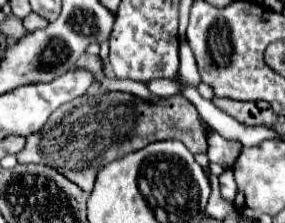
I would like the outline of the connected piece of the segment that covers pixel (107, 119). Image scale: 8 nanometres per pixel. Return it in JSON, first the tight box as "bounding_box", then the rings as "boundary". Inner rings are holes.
{"bounding_box":[17,92,209,192],"boundary":[[[125,92],[85,94],[81,98],[71,100],[69,104],[59,106],[51,114],[51,118],[47,120],[43,130],[27,136],[27,144],[25,144],[23,152],[19,152],[17,158],[19,158],[19,164],[33,162],[33,164],[47,164],[55,170],[63,170],[63,174],[67,178],[71,178],[71,182],[75,182],[85,192],[91,192],[95,174],[103,166],[113,162],[115,158],[123,158],[125,154],[137,152],[151,142],[167,140],[167,138],[181,140],[193,154],[205,154],[207,152],[207,134],[209,134],[209,124],[201,118],[197,108],[183,94],[175,94],[169,98],[157,98],[155,102],[147,102],[143,98],[137,98],[137,96],[125,94]]]}

